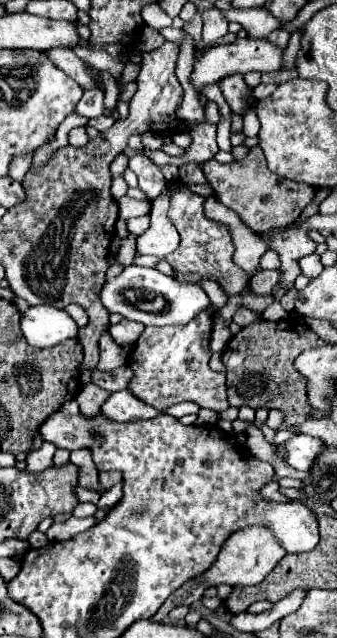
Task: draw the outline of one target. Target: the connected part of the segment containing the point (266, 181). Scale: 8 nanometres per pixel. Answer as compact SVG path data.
M252 147L242 161L222 165L210 159L202 165L202 169L216 193L216 199L224 203L228 209L236 211L240 219L256 233L268 233L274 227L286 227L288 223L294 223L302 209L314 199L314 187L308 187L306 183L288 181L272 173L260 147Z

